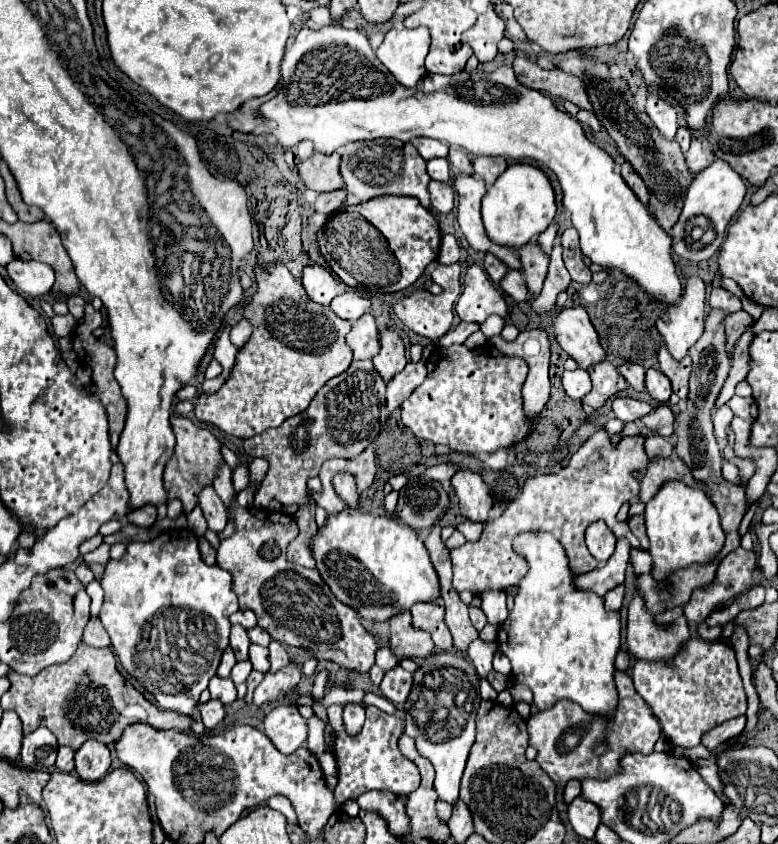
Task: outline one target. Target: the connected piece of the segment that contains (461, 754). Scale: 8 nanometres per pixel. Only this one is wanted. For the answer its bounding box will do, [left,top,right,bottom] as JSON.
[404,652,480,804]

